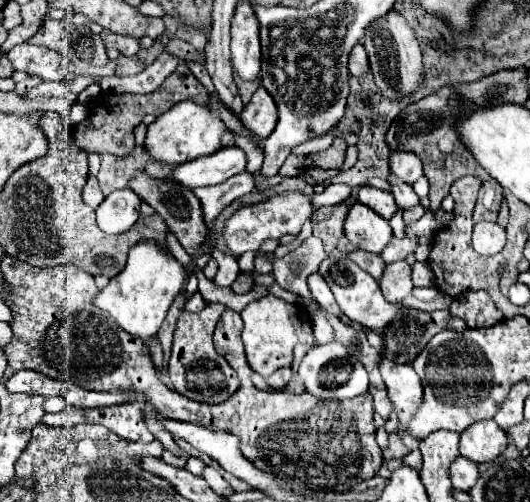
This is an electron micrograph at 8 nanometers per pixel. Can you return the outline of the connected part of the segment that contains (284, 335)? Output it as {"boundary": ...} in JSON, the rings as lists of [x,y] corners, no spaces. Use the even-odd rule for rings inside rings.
{"boundary":[[[265,295],[253,303],[249,303],[241,311],[243,319],[243,347],[247,355],[249,367],[259,373],[261,377],[269,377],[273,371],[281,367],[291,367],[293,363],[293,347],[297,343],[315,343],[313,329],[311,329],[311,317],[303,305],[291,305],[283,299],[277,299],[275,295]]]}

